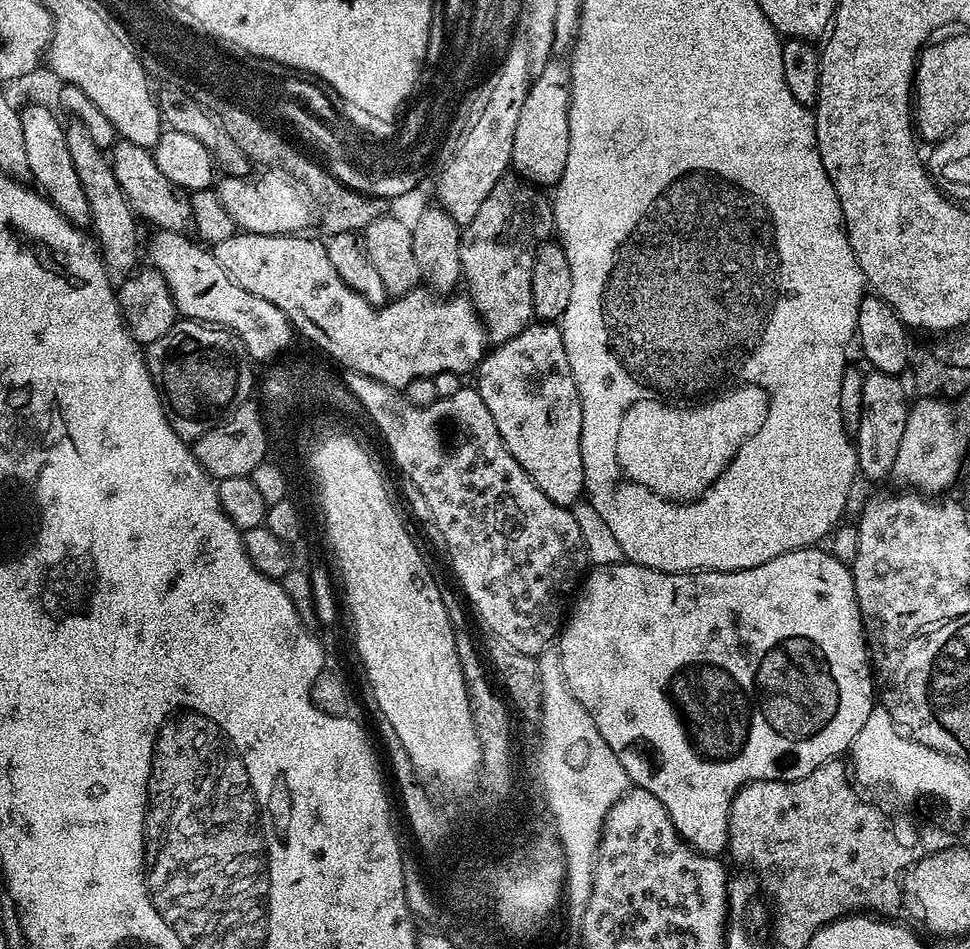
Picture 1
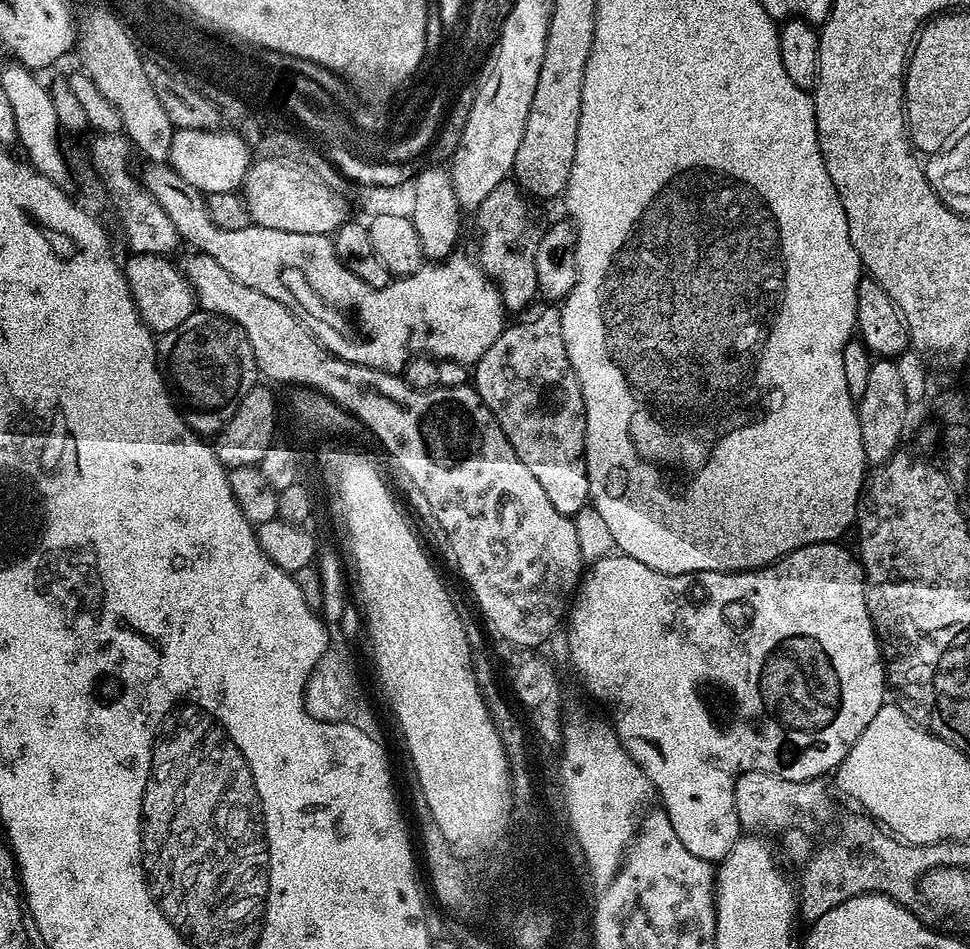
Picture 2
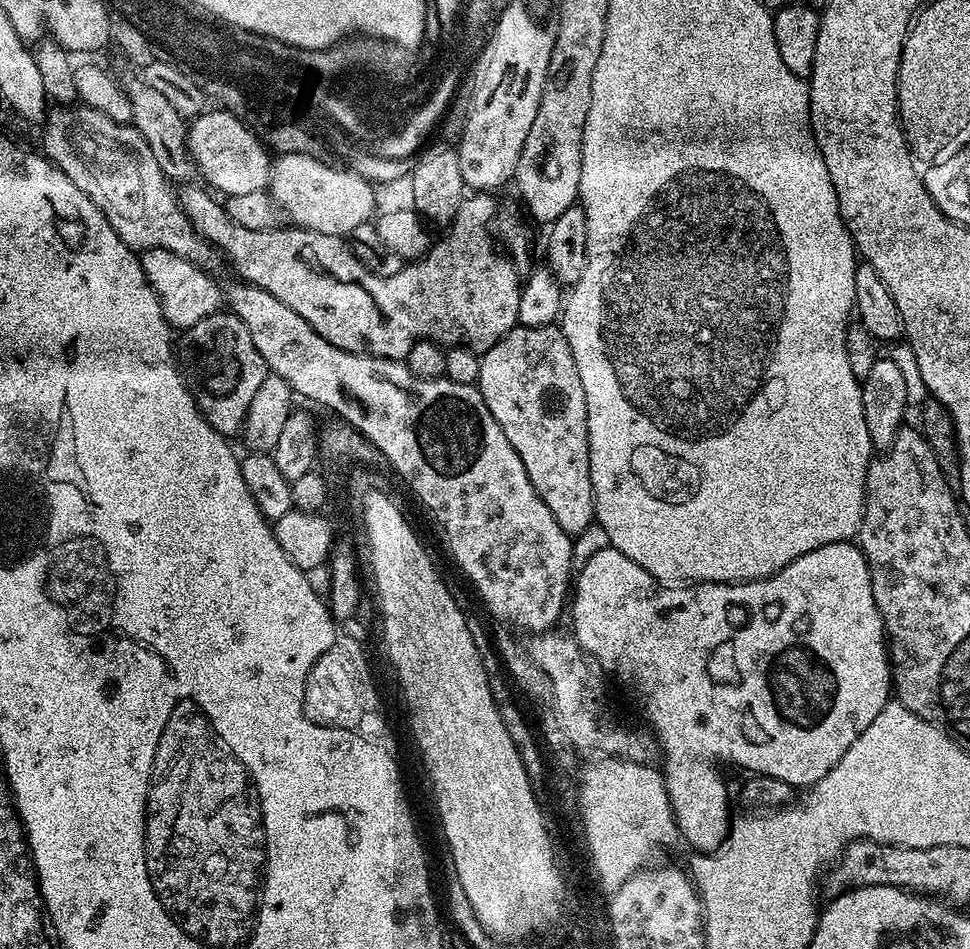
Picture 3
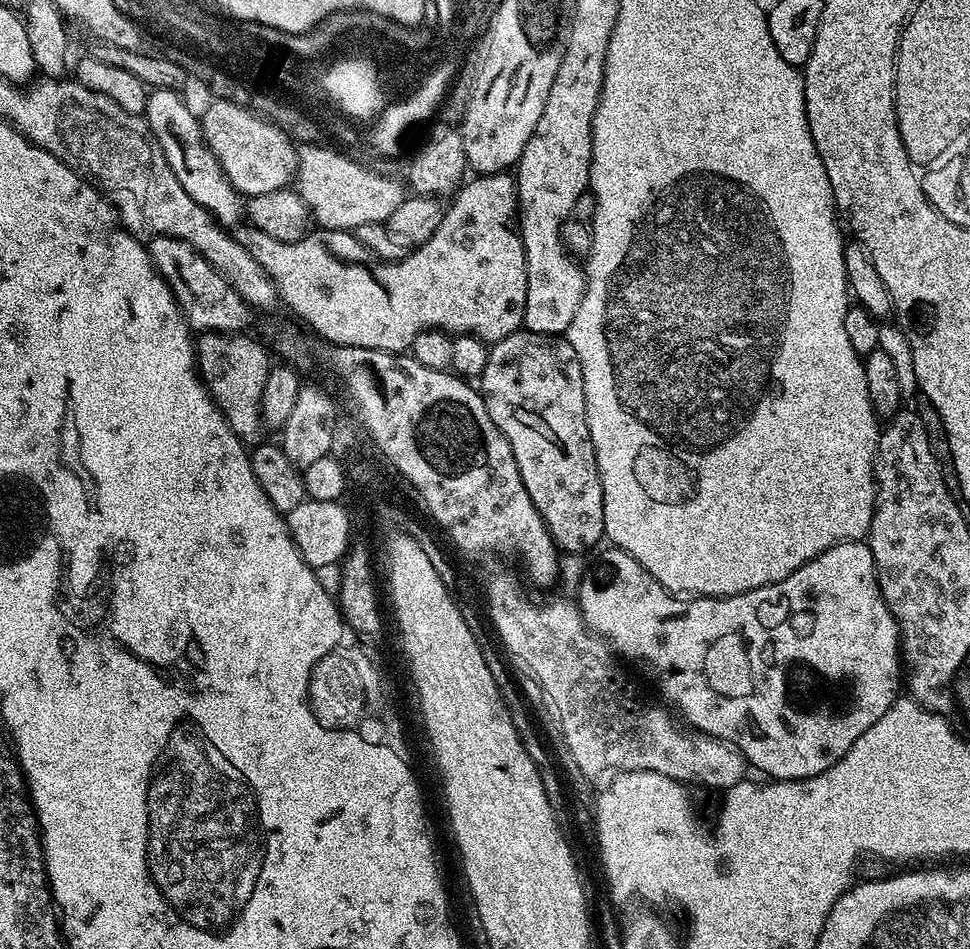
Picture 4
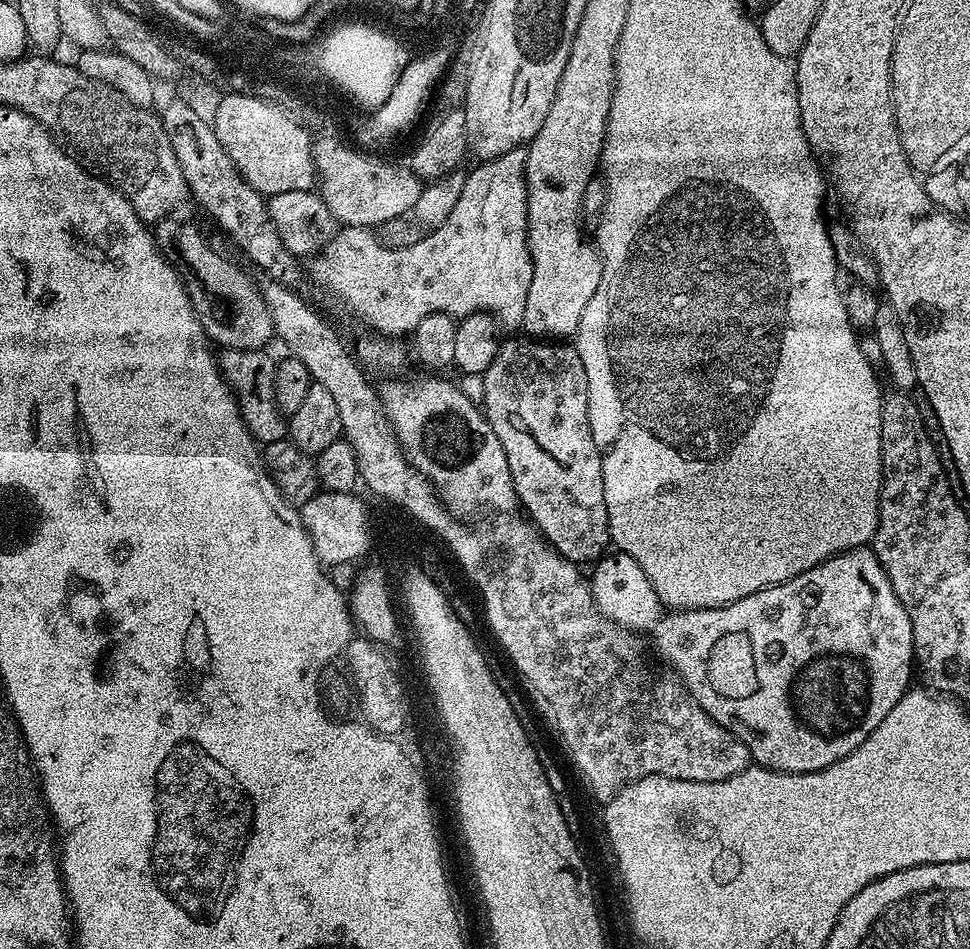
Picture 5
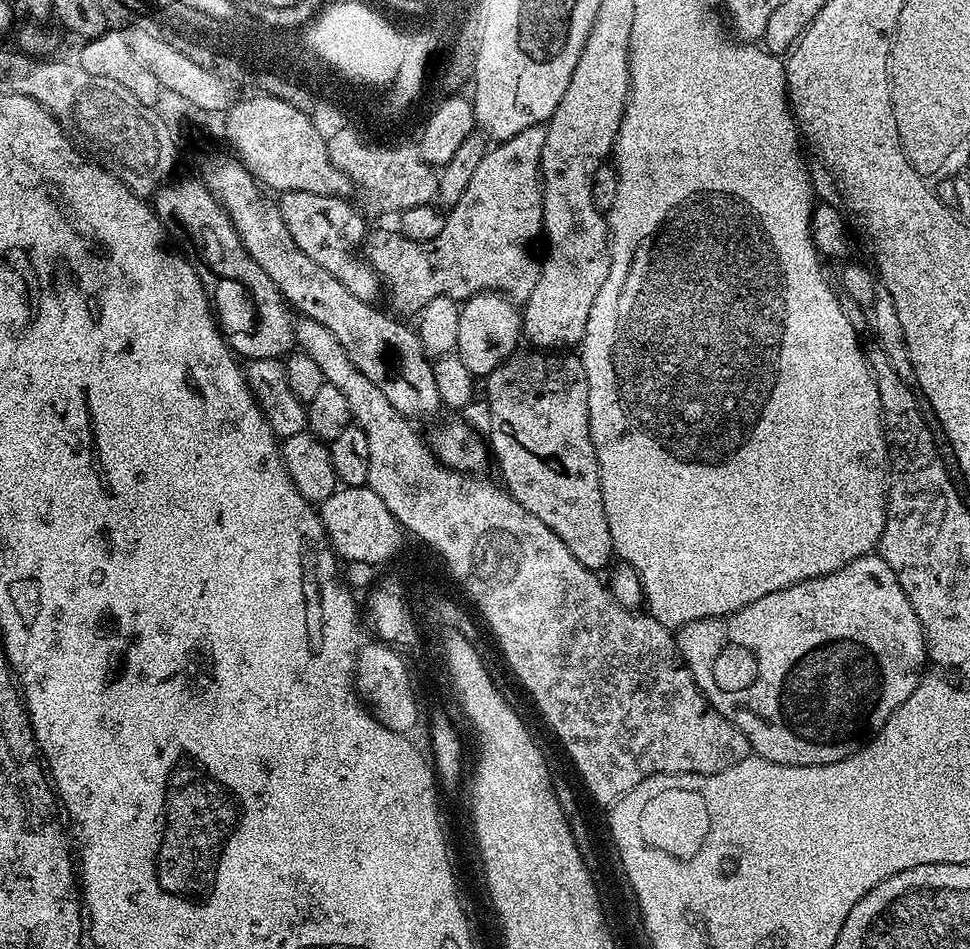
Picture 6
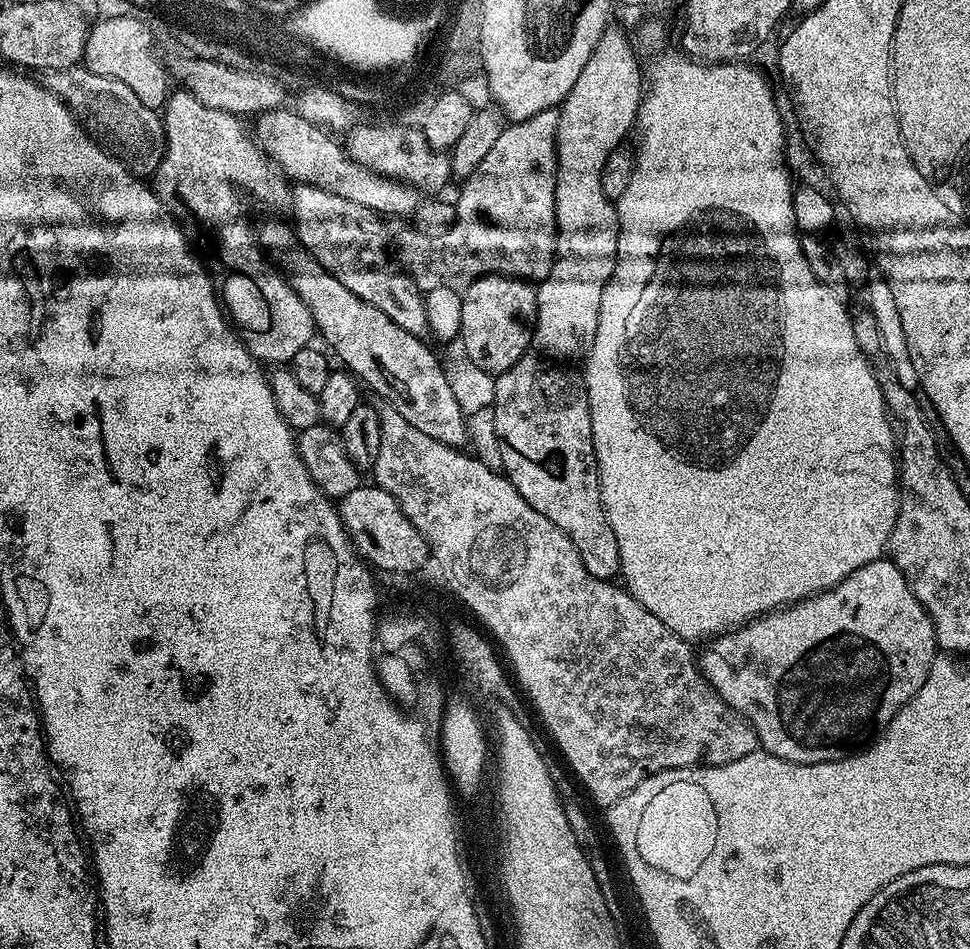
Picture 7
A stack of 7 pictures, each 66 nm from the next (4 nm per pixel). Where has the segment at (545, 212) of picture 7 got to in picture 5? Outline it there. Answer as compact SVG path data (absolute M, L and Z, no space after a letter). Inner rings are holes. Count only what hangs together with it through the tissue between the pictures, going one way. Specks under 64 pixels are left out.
M518 147L493 160L477 163L477 168L466 175L466 186L462 186L462 194L450 218L446 218L442 226L431 229L422 242L414 242L414 246L391 248L371 228L341 227L311 257L313 278L322 287L329 288L358 319L368 323L371 331L381 336L407 337L426 314L439 312L453 318L487 312L503 327L505 324L508 328L519 329L526 314L530 278L534 278L528 249L528 183L524 177L527 157L527 151Z

